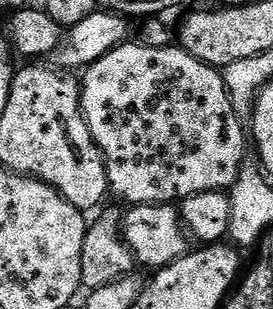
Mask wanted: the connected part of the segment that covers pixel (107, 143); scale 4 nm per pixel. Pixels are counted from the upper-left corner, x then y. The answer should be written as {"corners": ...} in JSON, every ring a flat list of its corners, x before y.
{"corners":[[140,41,124,43,122,47,111,49,99,61,95,61,90,67,84,68,80,76,79,86,81,88,81,112,87,121,87,127,91,129,91,135,99,145,99,149,105,158,105,168,109,174,109,189,115,196,118,195,125,203,145,203,142,207,133,207,123,215,123,234,126,245,133,250,134,260,145,267,160,269,180,259,182,255,190,250,191,243,187,238,187,232,181,222,181,216,176,206,168,207,165,203,176,204,178,201,198,195,204,191,225,191,233,186,239,177,239,171,245,162,245,139,247,143,247,131,241,128,242,120,233,107,229,91,225,87,225,76,216,67,208,67,203,61,191,57,191,53,182,51,180,46,172,47,145,47]]}

